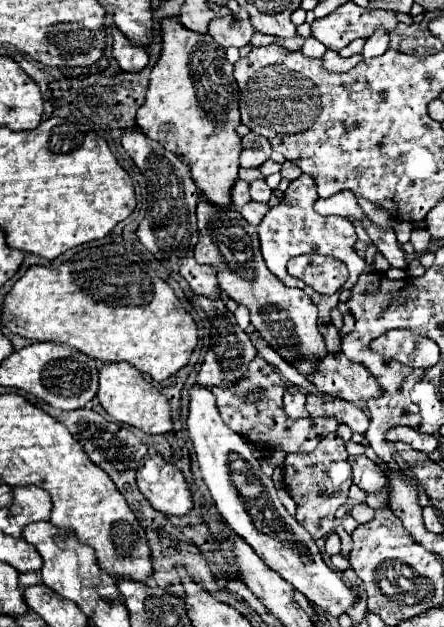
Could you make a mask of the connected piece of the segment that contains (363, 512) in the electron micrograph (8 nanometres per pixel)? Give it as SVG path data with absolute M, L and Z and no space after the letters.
M355 504L355 506L351 508L351 516L353 516L359 524L369 522L369 520L373 518L373 514L375 514L375 510L373 510L373 508L369 508L367 504Z

